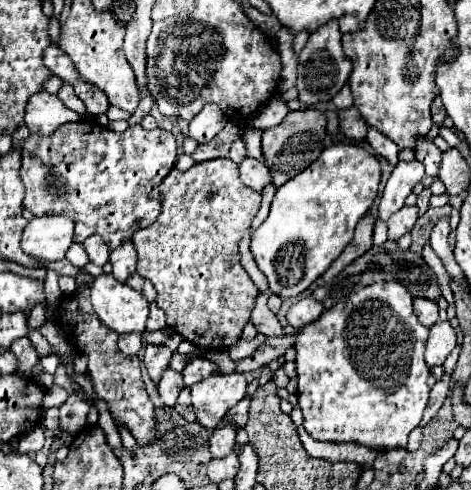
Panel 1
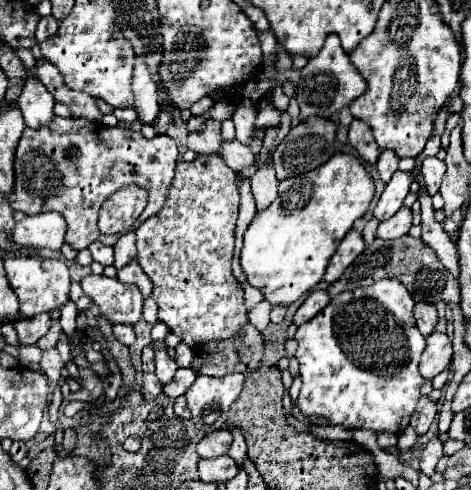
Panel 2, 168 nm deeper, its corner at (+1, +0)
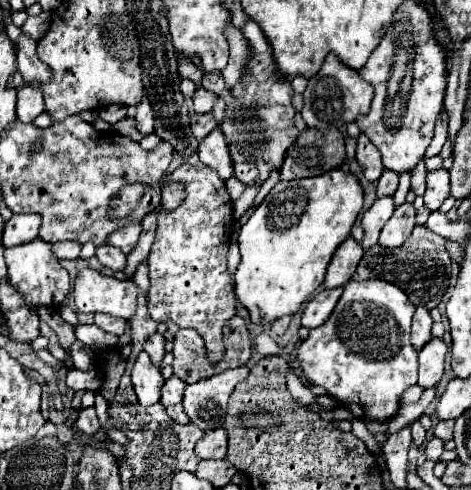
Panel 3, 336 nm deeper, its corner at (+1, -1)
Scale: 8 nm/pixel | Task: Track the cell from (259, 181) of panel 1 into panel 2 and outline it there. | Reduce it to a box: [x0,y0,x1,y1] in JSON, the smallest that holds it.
[218,139,254,171]

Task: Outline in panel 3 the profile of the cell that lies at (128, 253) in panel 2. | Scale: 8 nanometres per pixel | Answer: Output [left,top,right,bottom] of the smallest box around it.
[108,224,142,254]

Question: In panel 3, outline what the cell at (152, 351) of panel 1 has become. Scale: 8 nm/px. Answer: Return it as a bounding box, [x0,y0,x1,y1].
[132,352,164,408]

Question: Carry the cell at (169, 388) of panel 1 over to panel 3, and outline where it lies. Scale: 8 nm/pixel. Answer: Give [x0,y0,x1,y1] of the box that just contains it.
[144,332,166,368]

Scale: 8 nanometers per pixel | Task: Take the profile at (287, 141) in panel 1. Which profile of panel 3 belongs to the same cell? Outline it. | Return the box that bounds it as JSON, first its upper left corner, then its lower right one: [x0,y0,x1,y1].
[280,128,344,180]

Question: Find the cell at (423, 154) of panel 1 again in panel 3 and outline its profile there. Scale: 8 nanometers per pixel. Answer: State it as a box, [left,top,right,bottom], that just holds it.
[424,168,450,210]

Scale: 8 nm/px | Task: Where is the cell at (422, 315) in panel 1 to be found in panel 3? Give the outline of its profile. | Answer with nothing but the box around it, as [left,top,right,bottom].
[412,306,434,350]

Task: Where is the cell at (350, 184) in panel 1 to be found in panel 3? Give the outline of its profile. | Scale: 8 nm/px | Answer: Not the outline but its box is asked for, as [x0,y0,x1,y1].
[234,168,364,324]

